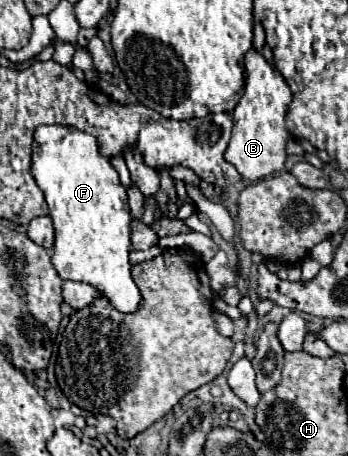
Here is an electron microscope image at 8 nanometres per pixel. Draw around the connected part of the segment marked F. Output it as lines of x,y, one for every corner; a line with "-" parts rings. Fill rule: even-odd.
41,125
35,131
33,141
33,177
45,193
49,205
49,215
55,225
55,243
51,263
57,269
61,279
71,279
79,283
93,285
109,303
121,313
135,313
141,303
141,293
131,277
131,213
127,205
127,191
119,183
117,171
111,163
101,157
97,139
89,133
77,131
75,127
65,125

